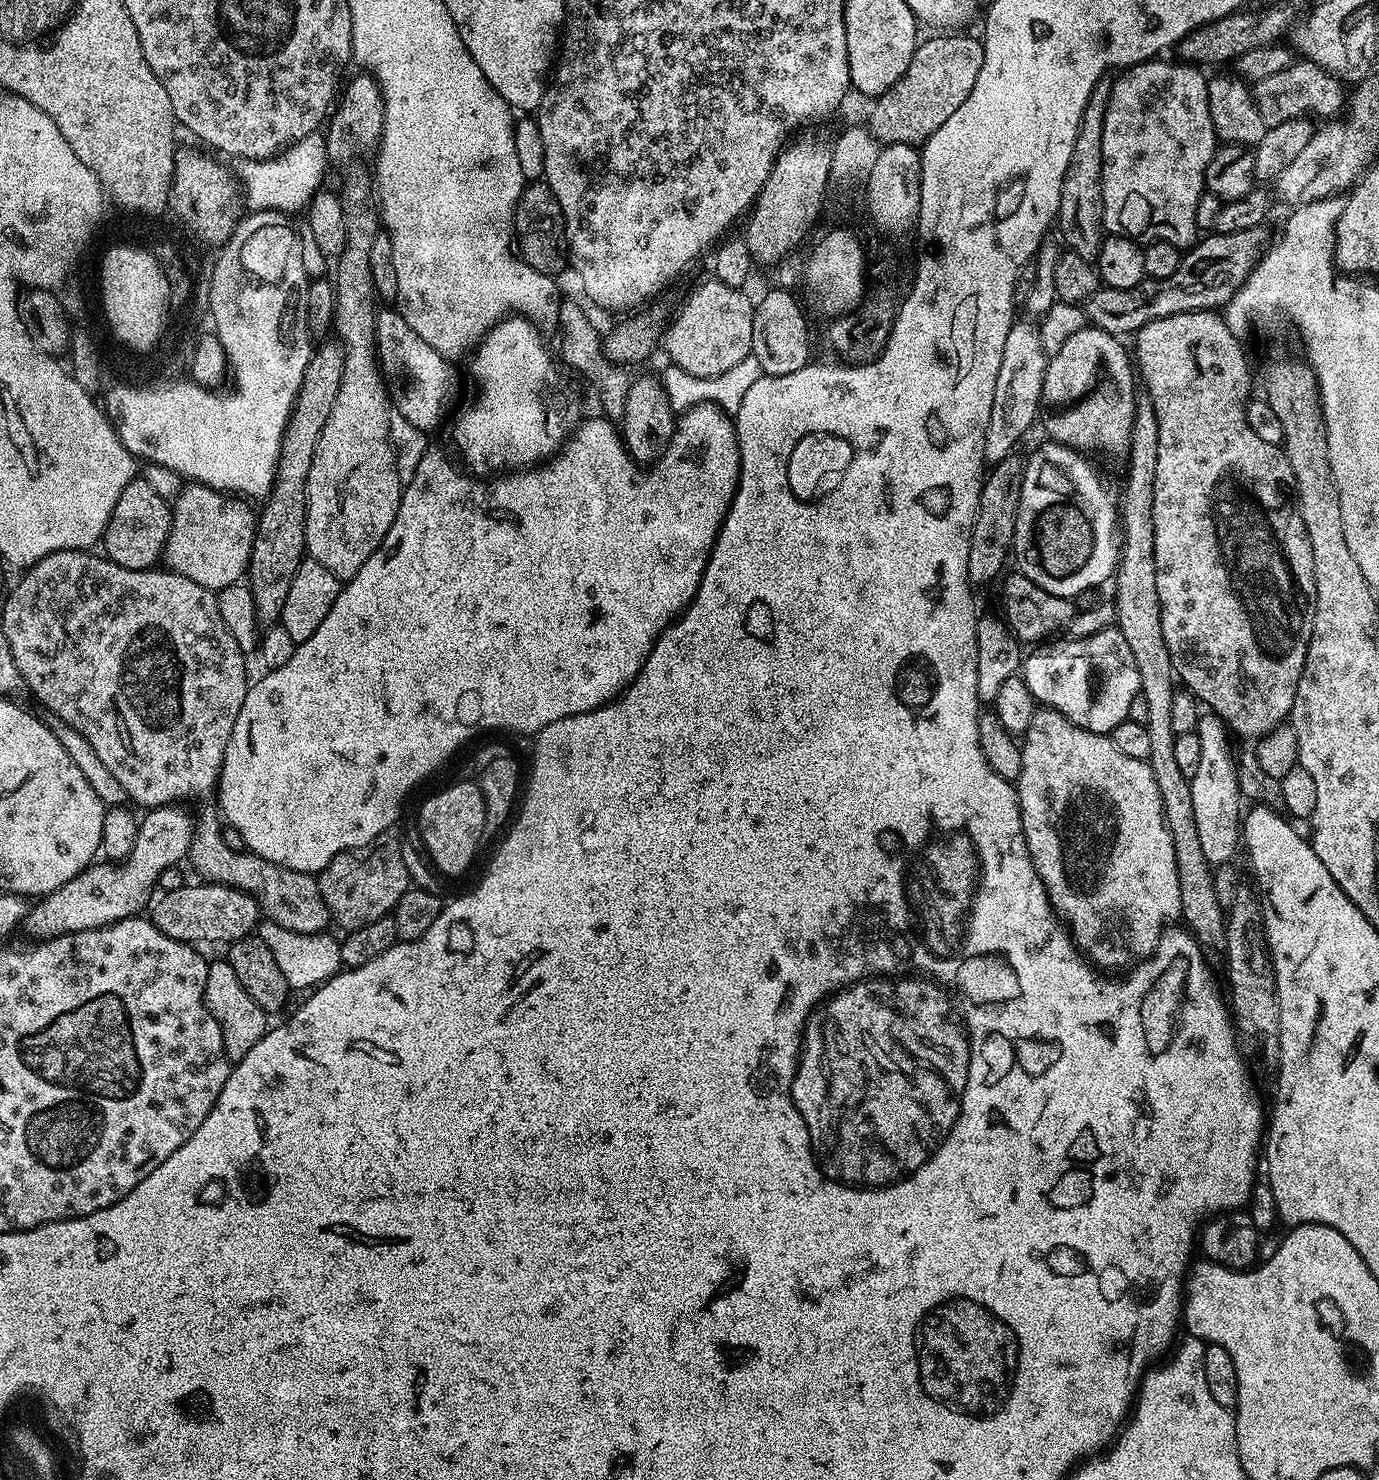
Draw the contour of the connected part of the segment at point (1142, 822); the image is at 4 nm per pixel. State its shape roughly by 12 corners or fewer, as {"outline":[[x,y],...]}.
{"outline":[[1040,706],[1014,781],[1053,912],[1100,970],[1181,919],[1148,761]]}

